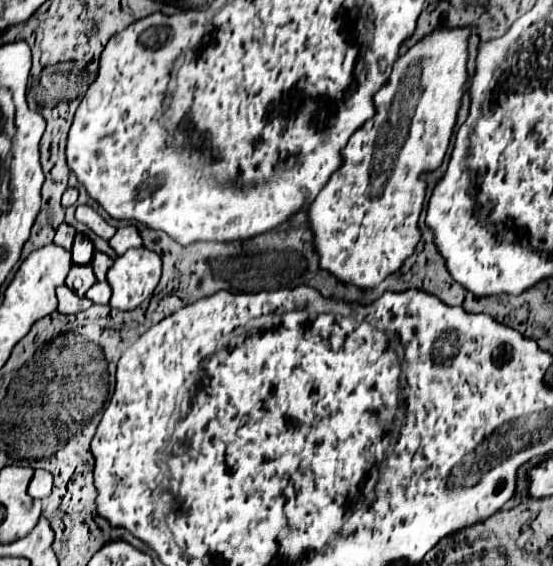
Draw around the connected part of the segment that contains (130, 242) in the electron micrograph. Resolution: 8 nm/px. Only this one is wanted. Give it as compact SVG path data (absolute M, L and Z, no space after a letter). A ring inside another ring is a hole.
M125 225L121 229L117 229L117 233L113 235L113 239L109 241L109 245L115 249L115 253L121 257L125 255L127 249L133 249L133 247L141 247L141 237L139 237L139 231L133 227L133 225Z

